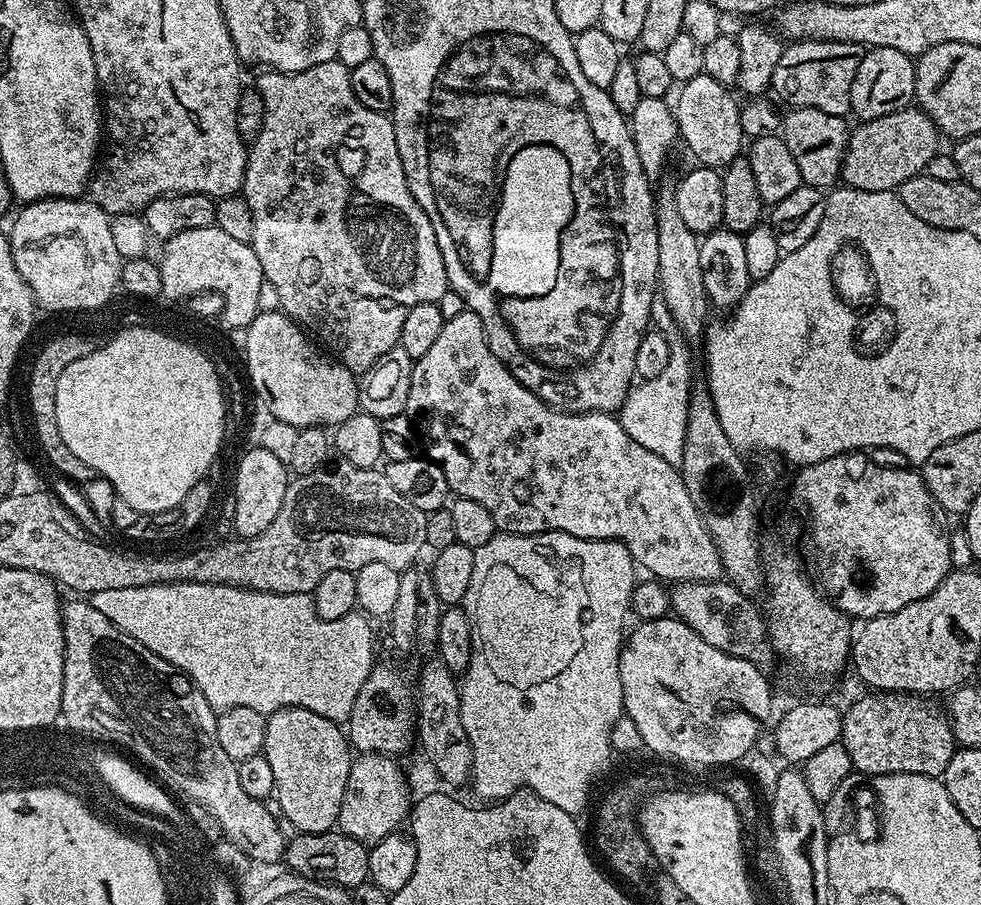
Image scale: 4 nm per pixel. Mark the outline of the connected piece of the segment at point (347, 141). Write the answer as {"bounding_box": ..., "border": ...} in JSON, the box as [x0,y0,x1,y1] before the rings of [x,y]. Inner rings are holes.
{"bounding_box":[242,59,450,374],"border":[[[334,59],[330,62],[322,62],[318,66],[310,66],[310,70],[302,70],[301,72],[274,72],[271,70],[261,72],[264,73],[254,81],[254,87],[256,91],[262,94],[264,121],[262,122],[262,130],[258,134],[258,138],[248,148],[248,161],[246,162],[246,174],[244,175],[244,187],[242,189],[244,201],[250,206],[250,214],[254,214],[252,249],[254,254],[258,254],[258,262],[262,262],[262,274],[264,275],[267,287],[271,291],[272,288],[276,291],[276,300],[281,304],[277,305],[282,309],[284,315],[289,316],[301,328],[311,333],[329,353],[334,354],[335,359],[339,360],[341,364],[346,365],[350,371],[363,374],[368,371],[370,366],[374,366],[374,362],[378,362],[378,358],[382,358],[382,354],[386,354],[386,350],[399,345],[400,335],[402,334],[402,322],[406,322],[406,314],[410,314],[410,310],[414,310],[414,306],[422,306],[422,302],[439,304],[442,294],[450,291],[448,279],[446,278],[446,266],[442,262],[442,250],[438,250],[438,238],[434,238],[434,226],[430,226],[430,218],[426,218],[426,210],[422,210],[422,206],[418,206],[418,202],[414,202],[414,194],[410,194],[410,190],[406,186],[406,174],[402,170],[402,158],[398,158],[398,142],[394,138],[394,126],[391,119],[385,113],[366,110],[366,106],[362,106],[362,102],[358,102],[358,98],[354,98],[354,90],[350,87],[350,69],[342,66],[339,60]]]}

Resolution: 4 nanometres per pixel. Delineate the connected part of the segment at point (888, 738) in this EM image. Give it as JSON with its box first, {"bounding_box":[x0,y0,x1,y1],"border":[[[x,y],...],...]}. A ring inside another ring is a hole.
{"bounding_box":[839,694,957,778],"border":[[[865,694],[851,701],[843,709],[842,730],[839,743],[846,746],[853,769],[863,772],[865,777],[875,778],[882,774],[922,774],[923,776],[943,777],[950,758],[957,750],[957,742],[952,733],[952,724],[943,711],[923,704],[923,699],[908,694]]]}

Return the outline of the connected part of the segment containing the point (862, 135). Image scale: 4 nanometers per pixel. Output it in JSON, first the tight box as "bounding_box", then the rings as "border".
{"bounding_box":[840,106,942,192],"border":[[[919,106],[857,123],[848,138],[848,151],[840,165],[840,180],[858,190],[891,192],[899,189],[902,182],[914,179],[927,169],[930,158],[941,151],[940,140],[942,134],[935,122]]]}

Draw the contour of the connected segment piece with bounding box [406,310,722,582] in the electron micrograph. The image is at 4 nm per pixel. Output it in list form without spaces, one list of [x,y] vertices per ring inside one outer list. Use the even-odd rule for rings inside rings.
[[[465,310],[462,314],[454,314],[444,322],[438,338],[430,345],[430,350],[422,354],[412,365],[412,377],[410,378],[410,398],[406,398],[408,407],[407,415],[412,417],[421,437],[422,448],[427,459],[434,463],[446,474],[449,493],[470,498],[470,502],[478,502],[490,510],[490,518],[494,518],[497,529],[500,532],[508,532],[512,536],[536,536],[539,532],[565,532],[574,534],[574,538],[586,538],[587,540],[621,540],[630,550],[633,560],[641,569],[644,568],[649,577],[661,582],[702,582],[703,580],[721,579],[720,552],[716,549],[714,538],[706,530],[698,510],[690,498],[690,490],[686,490],[686,482],[680,477],[679,467],[666,458],[658,458],[658,454],[646,450],[646,446],[638,446],[630,434],[620,424],[619,419],[611,412],[560,412],[557,408],[551,408],[545,400],[538,398],[514,374],[510,374],[507,364],[490,350],[486,342],[486,334],[478,314]]]

